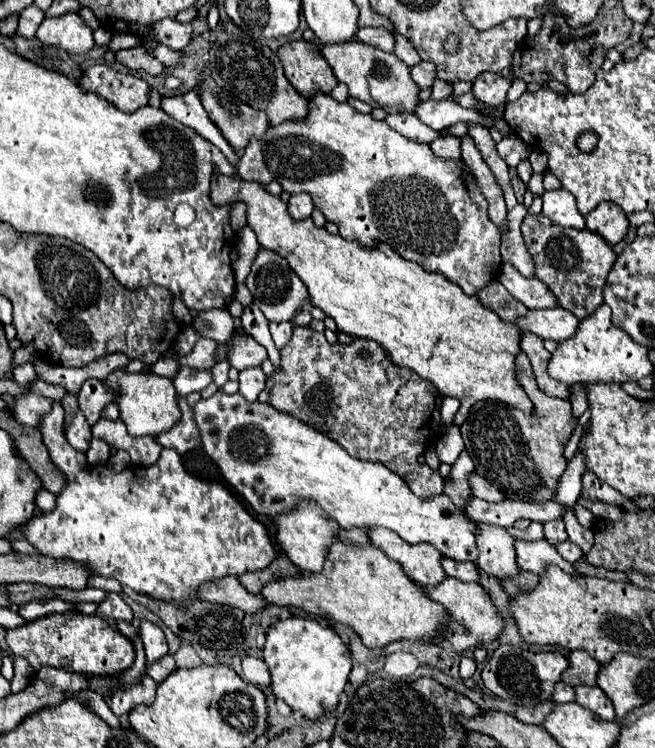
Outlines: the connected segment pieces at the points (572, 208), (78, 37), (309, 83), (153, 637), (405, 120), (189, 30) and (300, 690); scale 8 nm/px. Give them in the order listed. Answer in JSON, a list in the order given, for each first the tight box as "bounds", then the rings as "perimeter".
[{"bounds":[543,190,585,228],"perimeter":[[[553,190],[543,194],[543,216],[565,228],[585,228],[585,218],[579,216],[575,196],[567,190]]]},{"bounds":[37,12,95,54],"perimeter":[[[75,12],[57,18],[45,18],[37,30],[37,38],[45,46],[63,48],[69,54],[85,54],[95,46],[93,30]]]},{"bounds":[277,42,337,98],"perimeter":[[[287,42],[277,54],[287,80],[301,96],[311,98],[315,92],[329,94],[337,86],[337,78],[315,42]]]},{"bounds":[139,620,167,662],"perimeter":[[[143,620],[139,624],[139,636],[141,642],[145,646],[145,654],[147,654],[147,662],[155,662],[159,658],[163,658],[167,654],[167,642],[165,642],[165,634],[159,626],[153,626],[151,622]]]},{"bounds":[387,114,439,142],"perimeter":[[[389,114],[387,118],[387,126],[397,130],[399,134],[403,134],[405,138],[413,138],[417,142],[433,142],[439,132],[431,130],[429,126],[425,126],[417,116],[409,116],[409,114]]]},{"bounds":[153,18,193,46],"perimeter":[[[169,18],[155,24],[153,36],[165,46],[187,46],[193,40],[193,26]]]},{"bounds":[263,616,353,720],"perimeter":[[[299,616],[281,620],[267,630],[263,660],[271,672],[273,694],[309,720],[317,720],[325,712],[337,708],[339,696],[343,694],[353,668],[351,650],[343,644],[333,628],[323,628],[317,620]]]}]

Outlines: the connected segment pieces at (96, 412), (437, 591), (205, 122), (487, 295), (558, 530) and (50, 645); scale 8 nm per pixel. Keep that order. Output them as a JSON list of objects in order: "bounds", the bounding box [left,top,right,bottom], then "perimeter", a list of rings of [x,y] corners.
[{"bounds":[77,378,115,424],"perimeter":[[[97,378],[85,380],[77,400],[79,400],[79,408],[81,408],[81,414],[85,416],[85,420],[89,424],[95,424],[101,420],[103,410],[115,402],[115,390],[107,388],[107,384],[103,384],[103,380],[97,380]]]},{"bounds":[423,578,505,652],"perimeter":[[[447,578],[435,588],[425,588],[423,586],[423,592],[431,600],[443,604],[449,610],[451,626],[445,634],[445,642],[451,644],[457,652],[489,644],[489,642],[493,642],[501,636],[501,632],[505,628],[505,620],[499,616],[497,606],[493,604],[489,592],[481,584],[473,584],[473,582],[467,584],[467,582],[461,582],[461,580],[455,580],[455,578]]]},{"bounds":[161,90,239,166],"perimeter":[[[195,90],[185,92],[183,96],[181,94],[179,96],[165,96],[161,110],[165,110],[169,116],[179,120],[181,124],[193,128],[199,136],[203,136],[211,144],[215,144],[233,166],[239,164],[237,152],[231,148],[231,144],[227,144],[225,136],[219,132],[219,128],[215,128],[215,124],[211,124],[211,118],[207,116],[207,110],[203,108],[203,102],[199,100]]]},{"bounds":[479,280,527,322],"perimeter":[[[499,280],[495,284],[491,282],[489,288],[485,288],[479,294],[479,300],[485,304],[485,308],[491,308],[493,312],[497,312],[507,322],[515,322],[515,320],[519,320],[521,316],[527,314],[527,308],[523,304],[519,304],[519,300],[515,300],[503,288],[503,284]]]},{"bounds":[543,520,567,546],"perimeter":[[[551,520],[551,522],[545,522],[543,524],[543,534],[545,534],[545,540],[553,546],[557,546],[559,542],[567,540],[567,532],[565,532],[565,524],[563,520]]]},{"bounds":[5,610,135,676],"perimeter":[[[77,610],[67,614],[47,614],[27,622],[19,626],[17,632],[7,632],[5,640],[11,652],[21,654],[35,672],[39,672],[41,666],[55,666],[79,674],[109,676],[131,668],[135,658],[133,644],[123,634],[115,632],[107,620],[101,620],[99,616],[85,616]]]}]

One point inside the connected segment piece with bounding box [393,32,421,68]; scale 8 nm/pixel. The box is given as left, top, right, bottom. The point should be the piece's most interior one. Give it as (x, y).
(403, 49)

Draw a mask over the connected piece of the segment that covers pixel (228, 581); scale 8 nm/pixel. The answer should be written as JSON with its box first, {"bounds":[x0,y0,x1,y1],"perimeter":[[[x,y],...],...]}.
{"bounds":[201,576,267,614],"perimeter":[[[229,576],[229,578],[223,578],[223,582],[215,582],[213,586],[205,586],[203,588],[203,594],[201,594],[201,600],[209,600],[209,602],[215,602],[215,604],[229,604],[229,606],[235,606],[239,610],[245,610],[249,614],[257,614],[257,612],[263,612],[265,606],[267,606],[267,600],[259,594],[251,594],[243,588],[243,584],[237,582],[235,576]]]}

